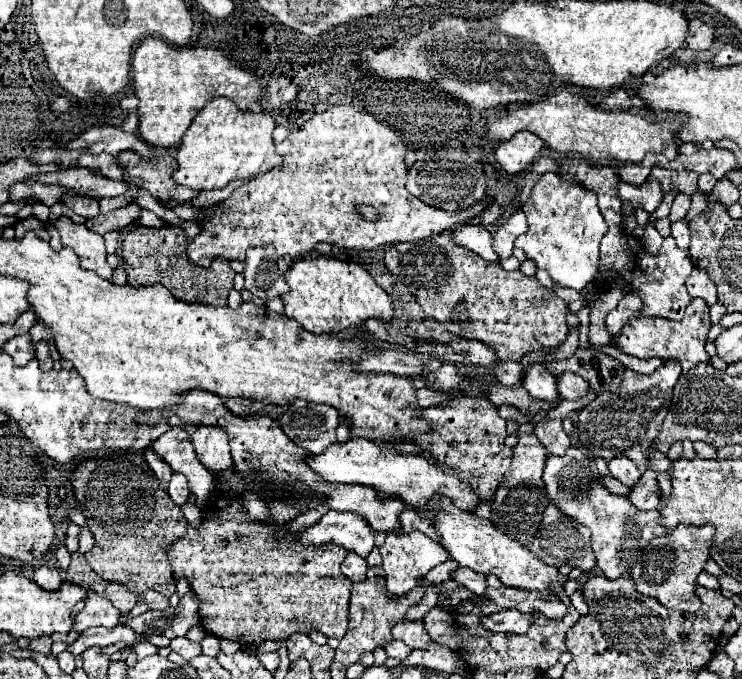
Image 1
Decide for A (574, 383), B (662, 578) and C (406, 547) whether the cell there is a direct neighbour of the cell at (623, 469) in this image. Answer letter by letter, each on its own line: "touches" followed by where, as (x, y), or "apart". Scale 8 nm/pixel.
A: apart
B: apart
C: apart

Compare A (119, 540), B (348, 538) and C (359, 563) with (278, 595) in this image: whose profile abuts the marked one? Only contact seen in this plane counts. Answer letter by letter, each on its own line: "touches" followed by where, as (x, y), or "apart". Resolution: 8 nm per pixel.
A: touches (168, 555)
B: touches (318, 544)
C: touches (341, 570)

